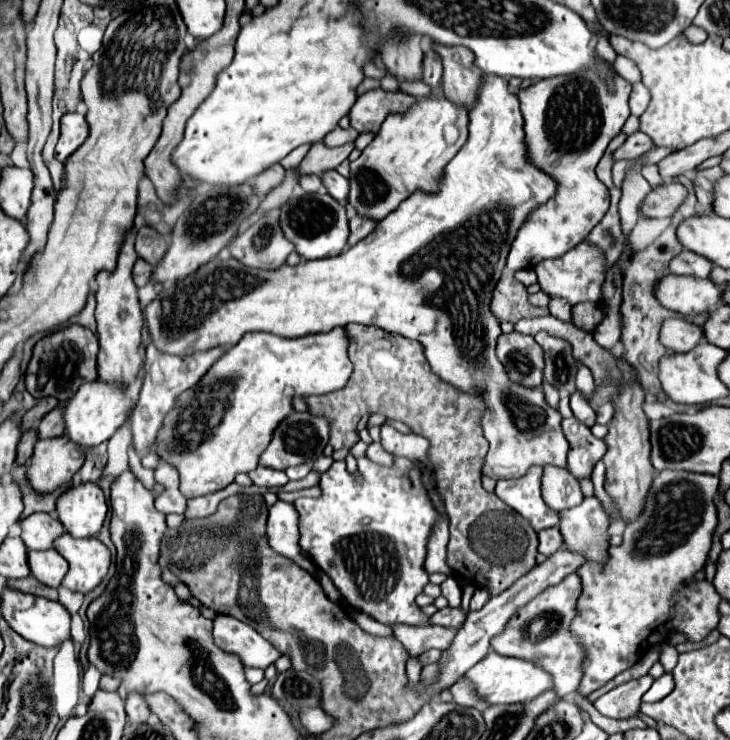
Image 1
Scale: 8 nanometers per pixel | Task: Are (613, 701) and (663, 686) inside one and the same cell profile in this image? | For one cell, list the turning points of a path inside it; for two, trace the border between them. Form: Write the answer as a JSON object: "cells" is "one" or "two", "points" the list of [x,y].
{"cells":"two","points":[[642,702],[643,695],[651,688],[651,685],[654,683],[654,679]]}

